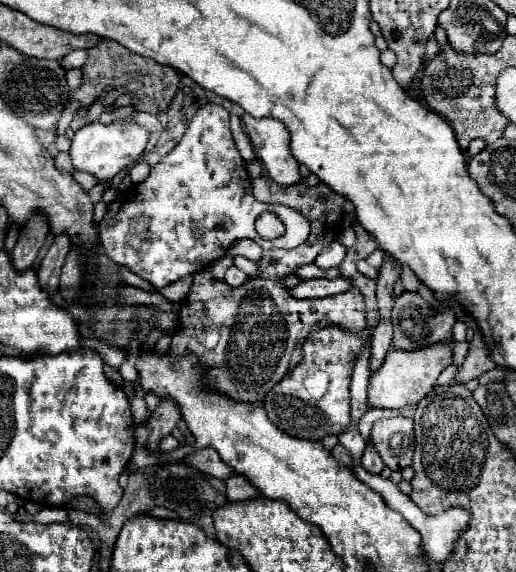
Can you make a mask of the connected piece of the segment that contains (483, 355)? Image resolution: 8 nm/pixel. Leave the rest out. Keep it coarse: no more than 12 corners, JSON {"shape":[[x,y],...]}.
{"shape":[[478,332],[454,382],[466,384],[494,370],[488,348]]}

